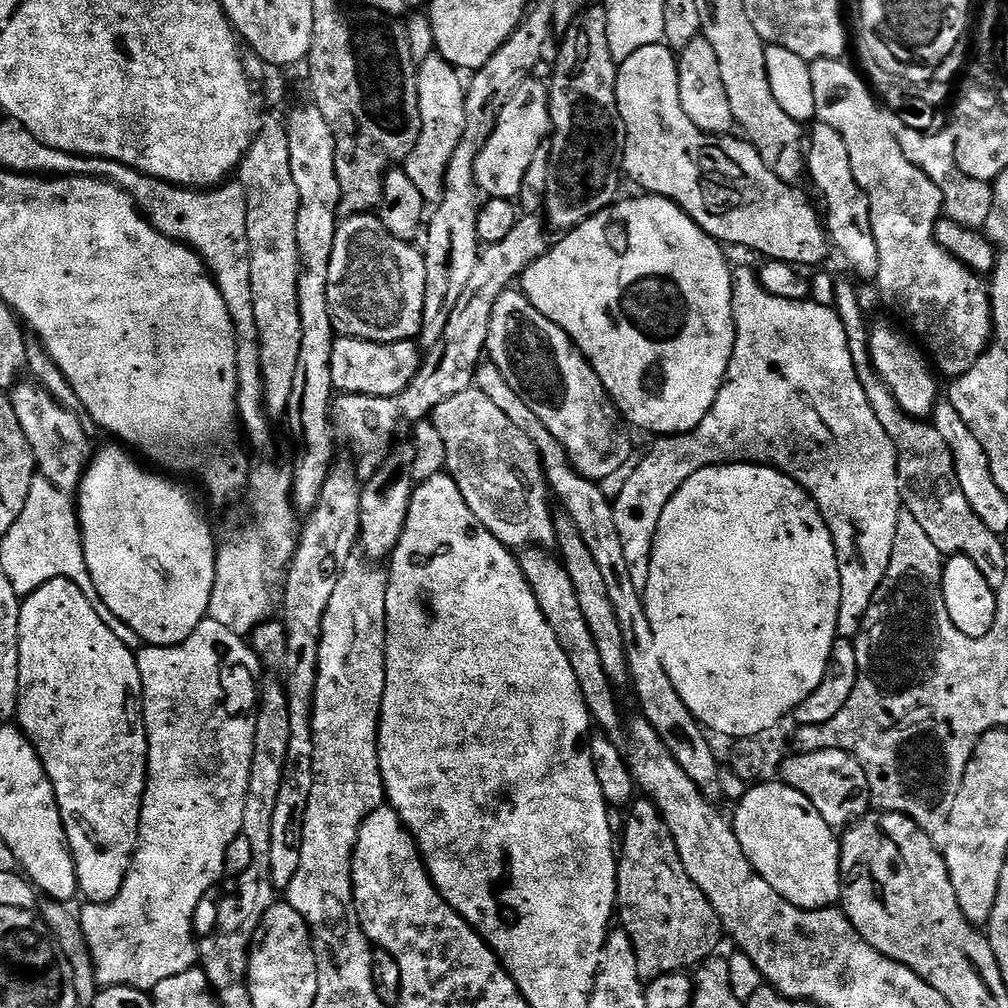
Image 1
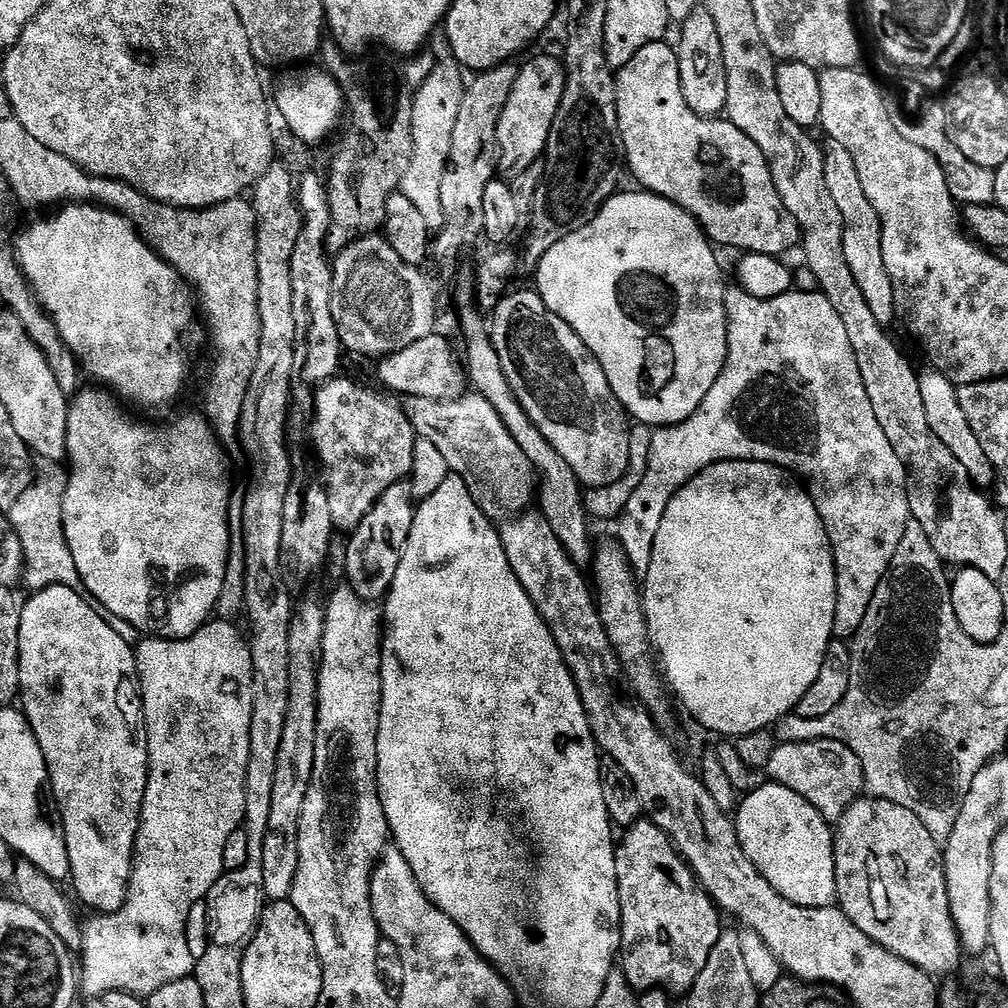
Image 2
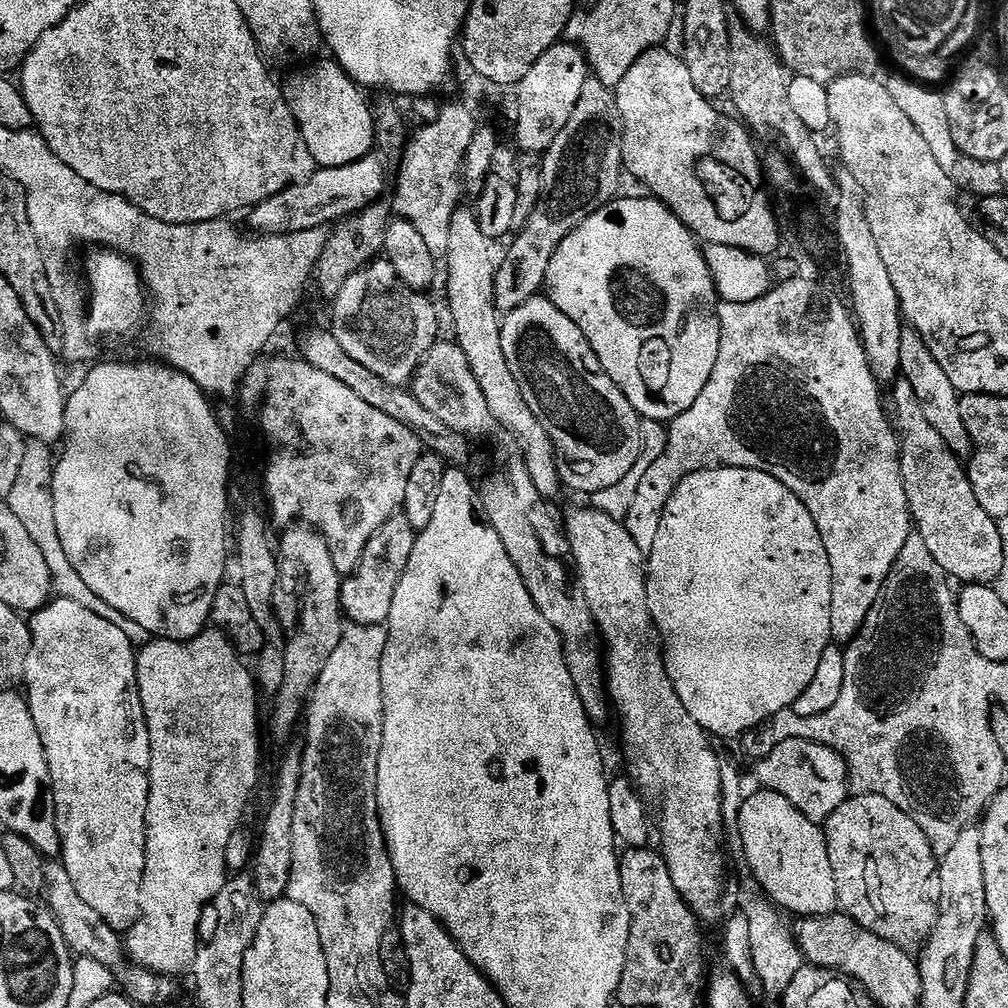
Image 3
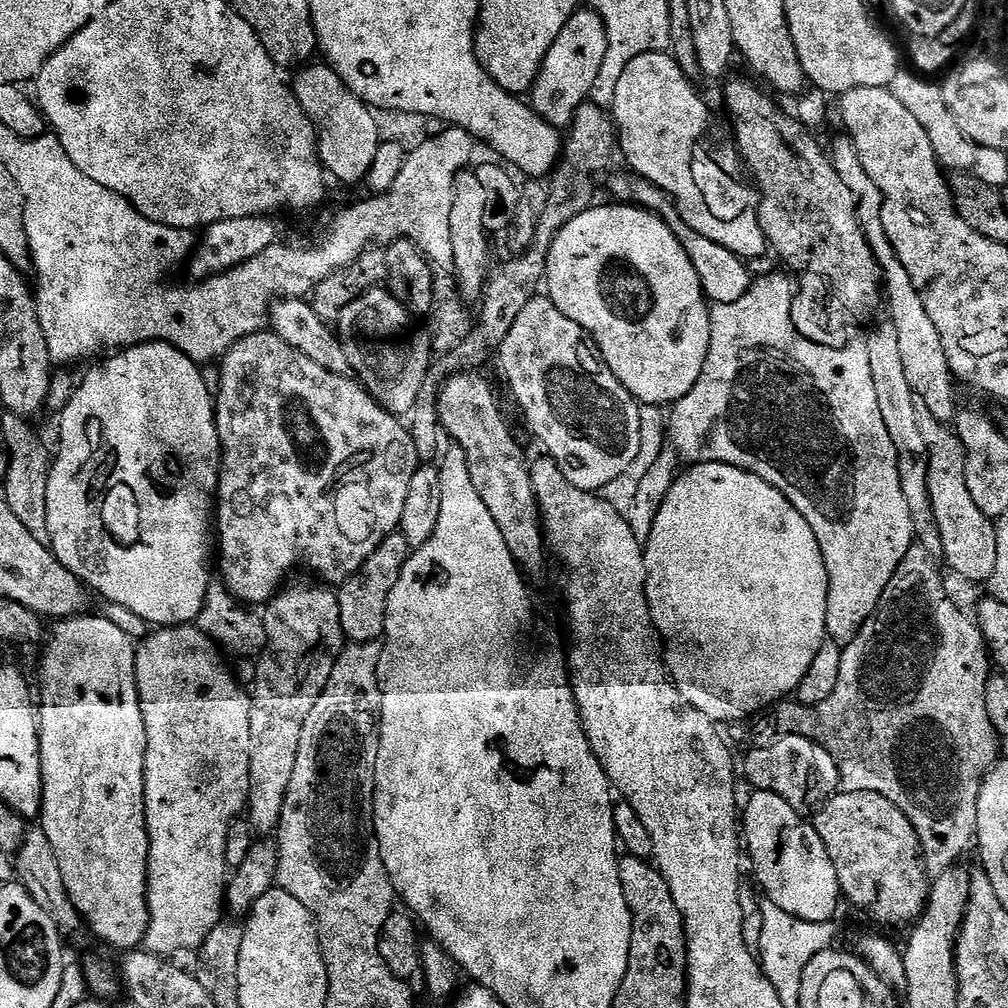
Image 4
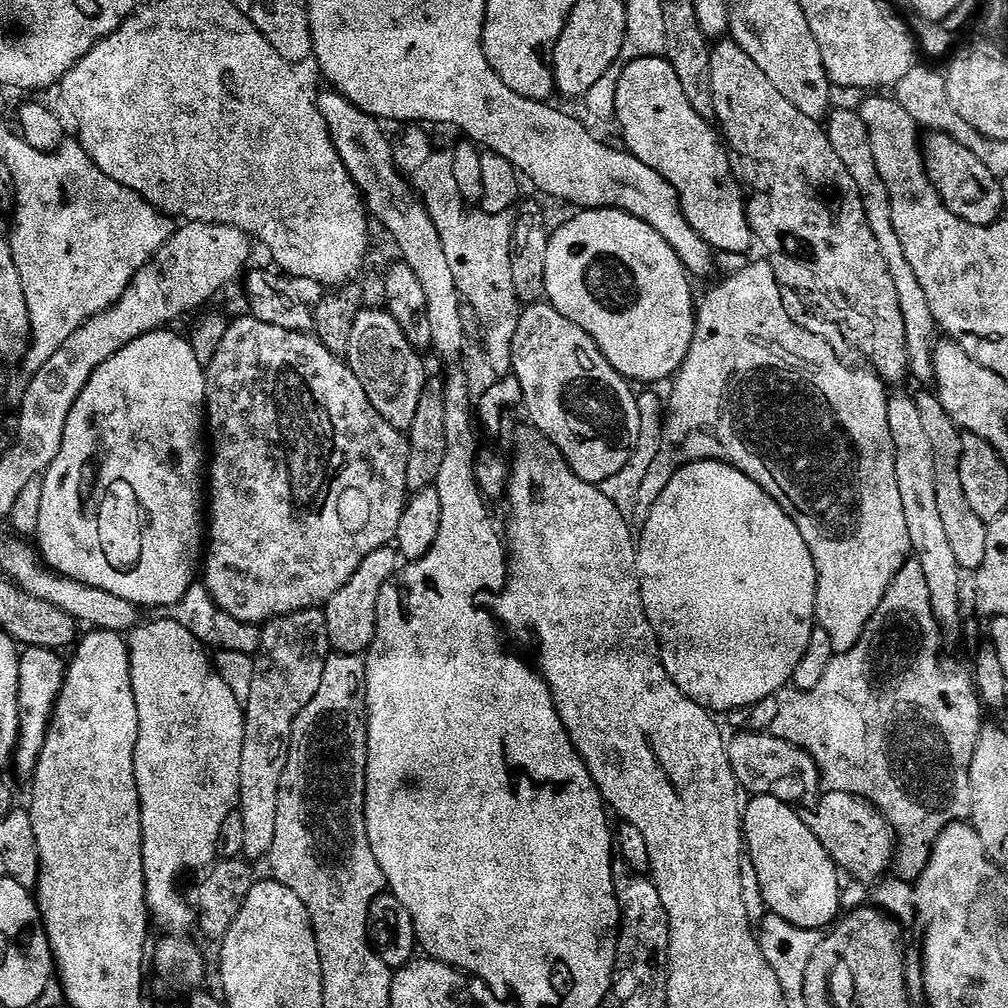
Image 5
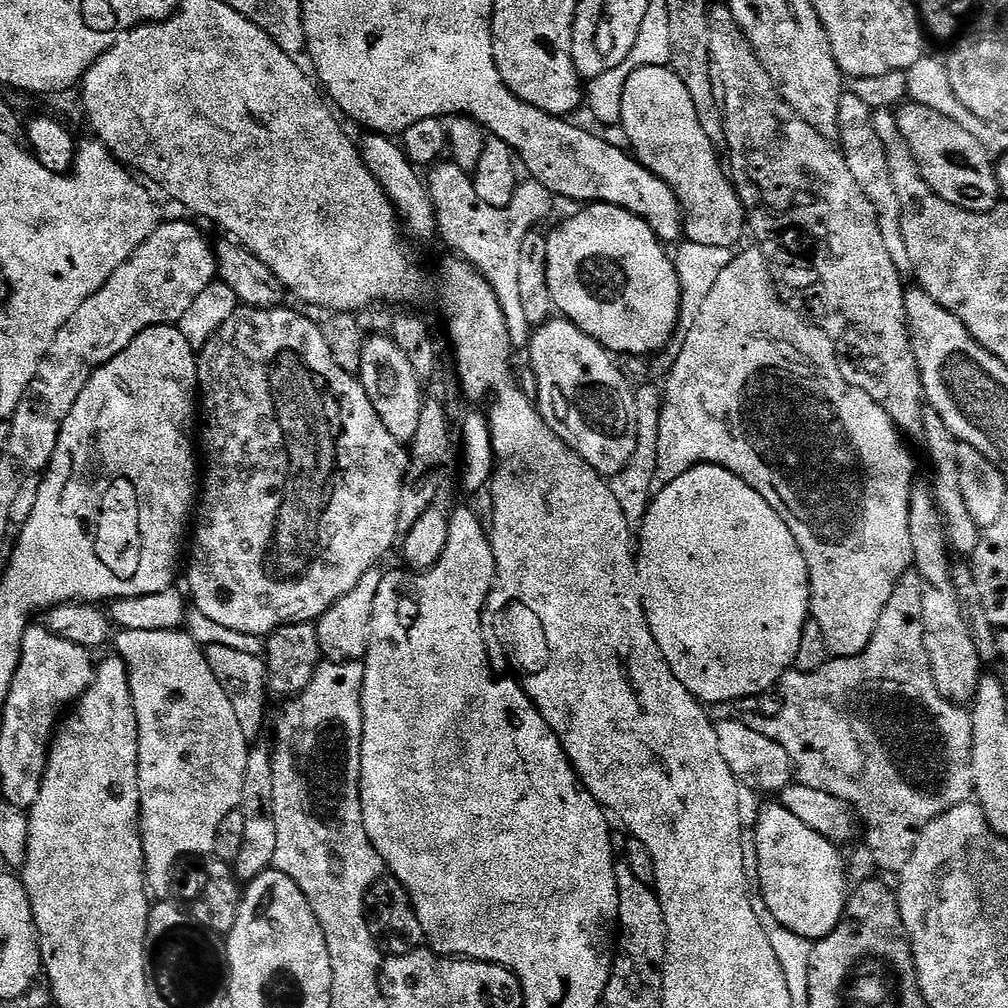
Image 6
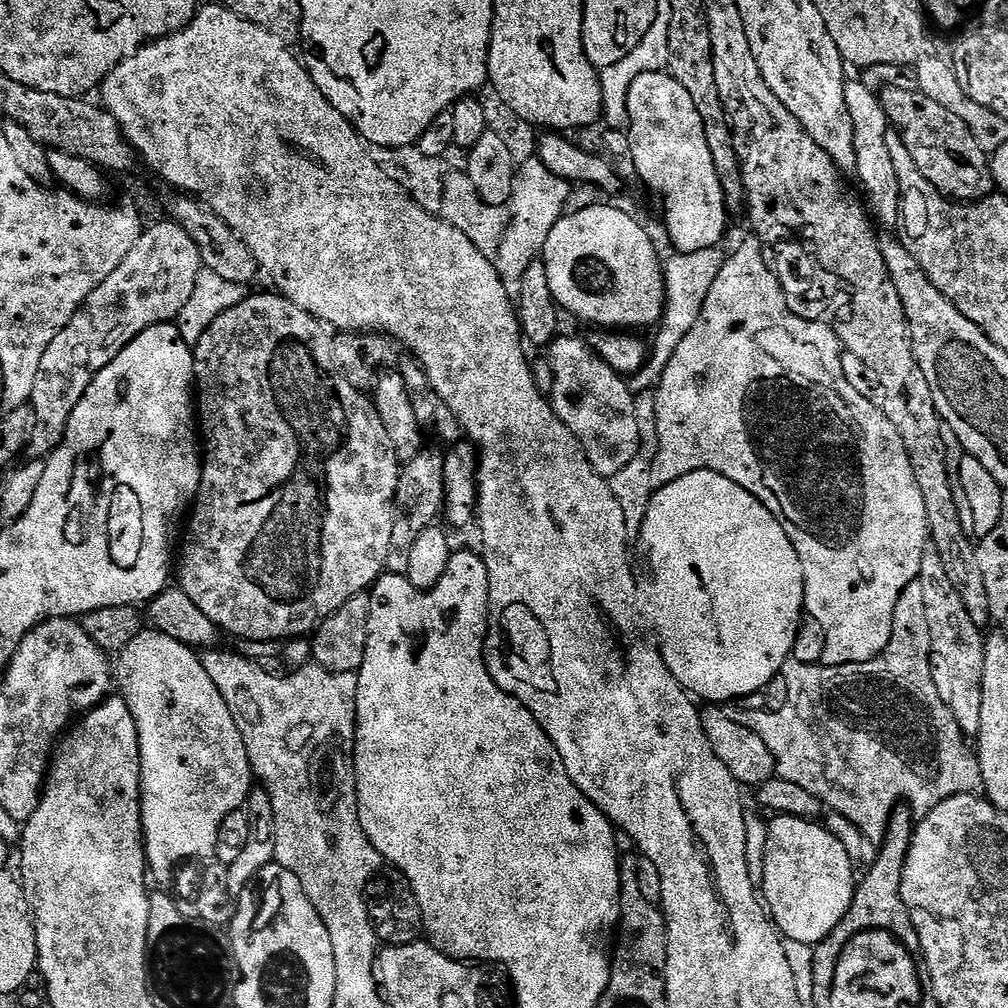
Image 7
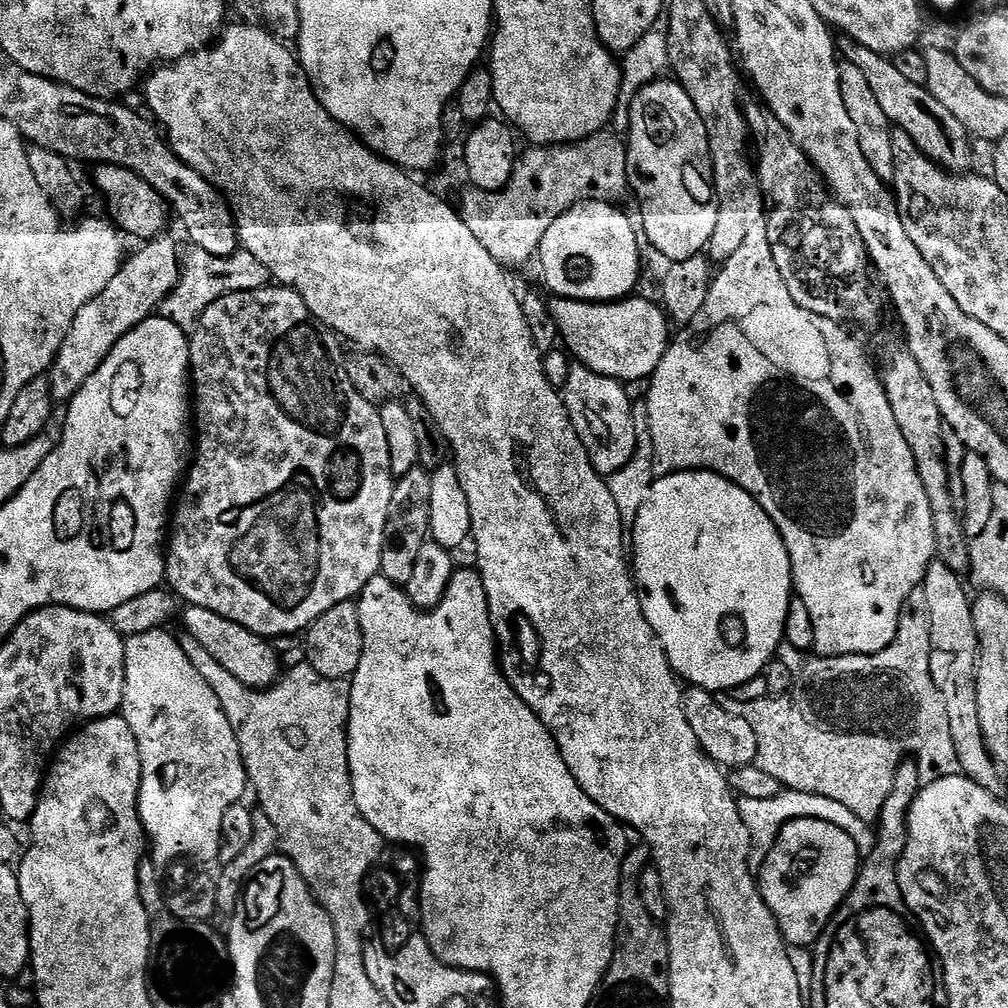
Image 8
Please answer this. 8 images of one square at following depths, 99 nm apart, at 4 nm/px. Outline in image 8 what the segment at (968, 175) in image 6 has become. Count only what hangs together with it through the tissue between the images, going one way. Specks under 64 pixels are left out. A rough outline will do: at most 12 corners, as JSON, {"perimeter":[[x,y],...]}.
{"perimeter":[[840,34],[888,121],[945,172],[973,171],[973,137],[892,58]]}

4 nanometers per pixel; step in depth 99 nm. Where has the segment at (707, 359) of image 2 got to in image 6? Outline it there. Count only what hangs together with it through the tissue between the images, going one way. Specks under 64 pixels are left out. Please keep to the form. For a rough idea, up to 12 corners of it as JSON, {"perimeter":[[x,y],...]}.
{"perimeter":[[599,202],[548,237],[555,311],[613,354],[678,332],[673,257]]}

